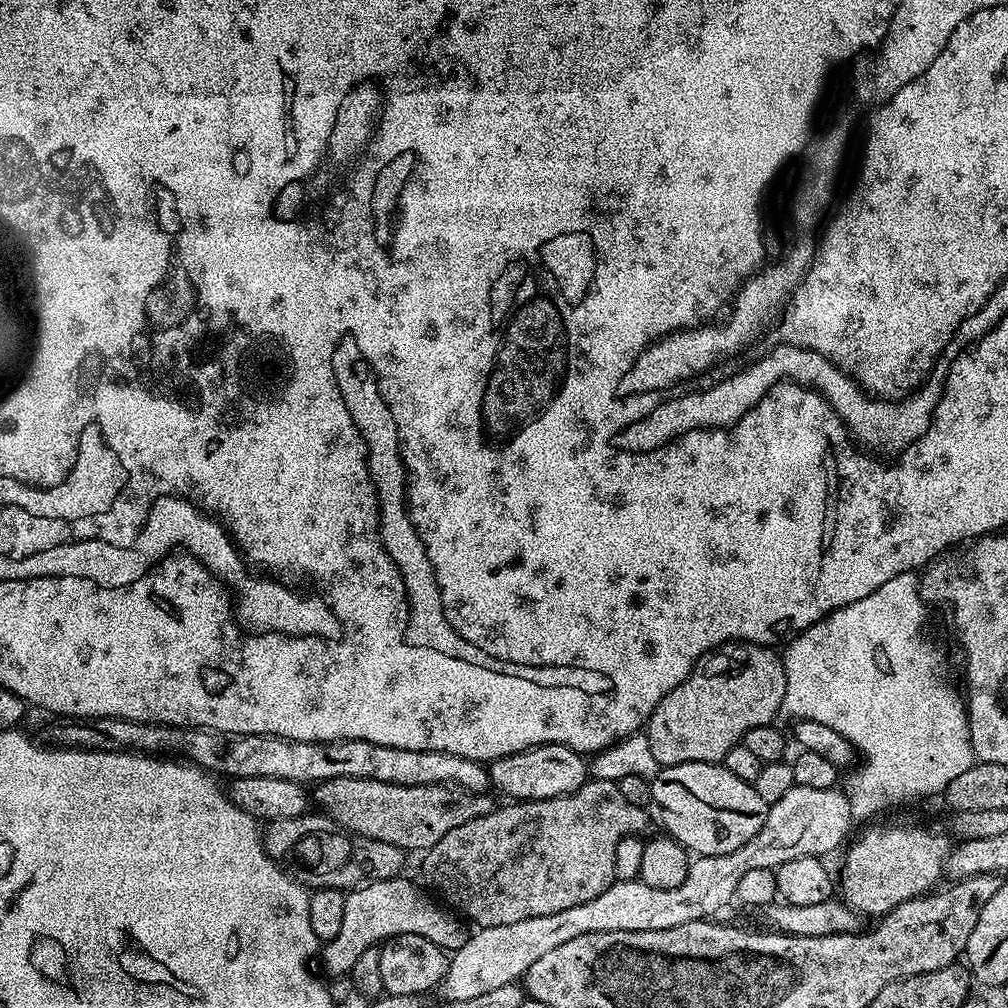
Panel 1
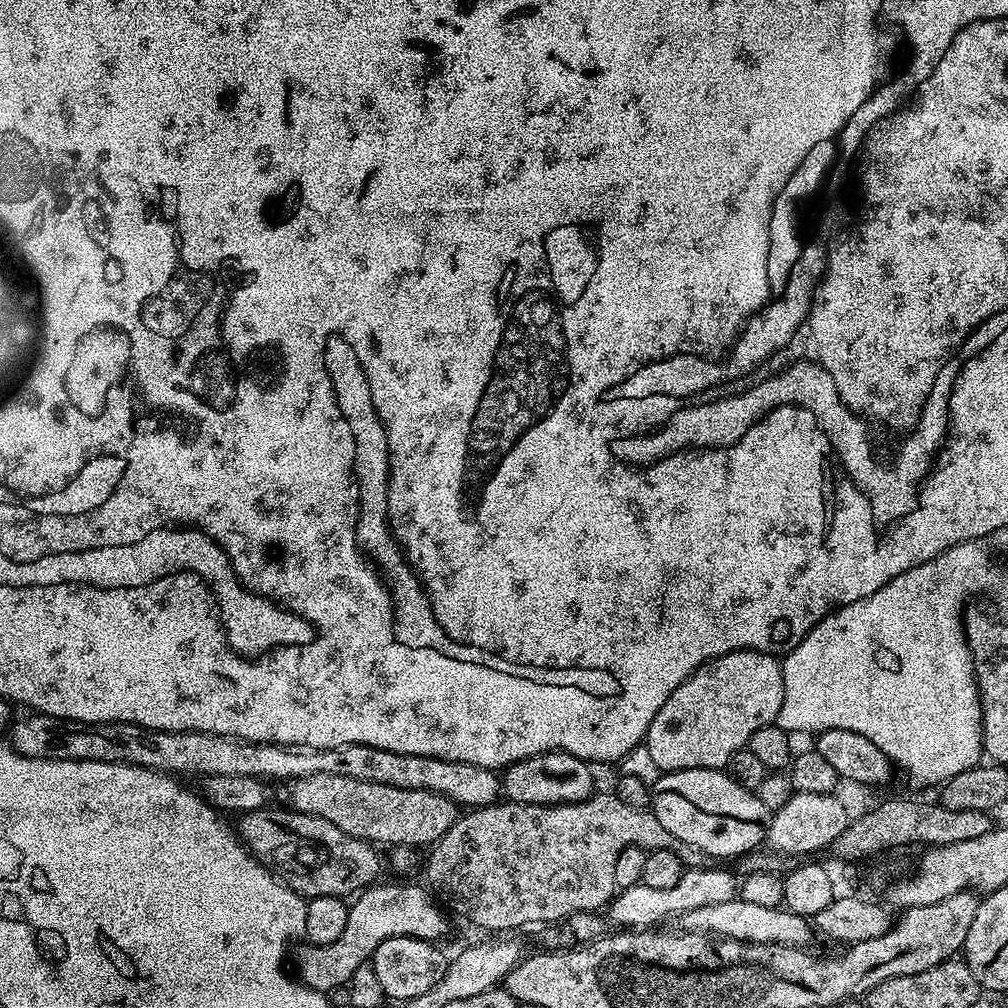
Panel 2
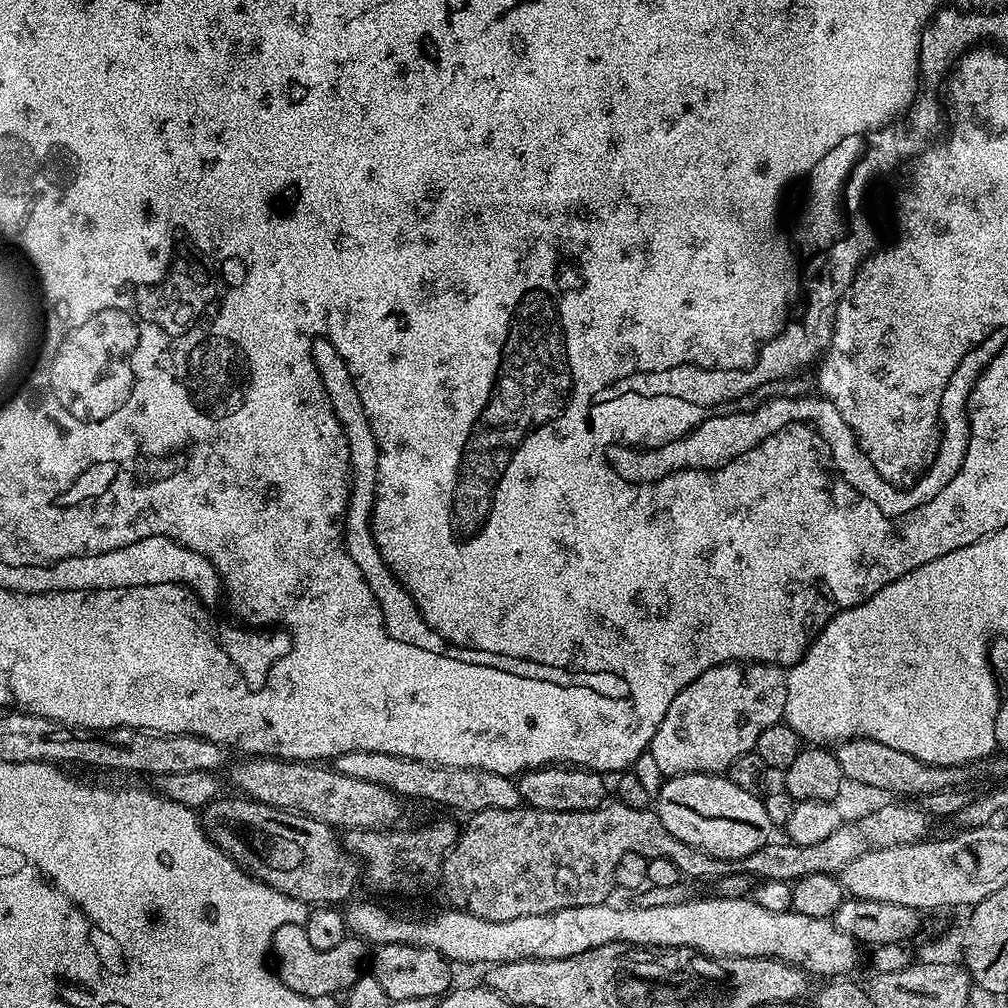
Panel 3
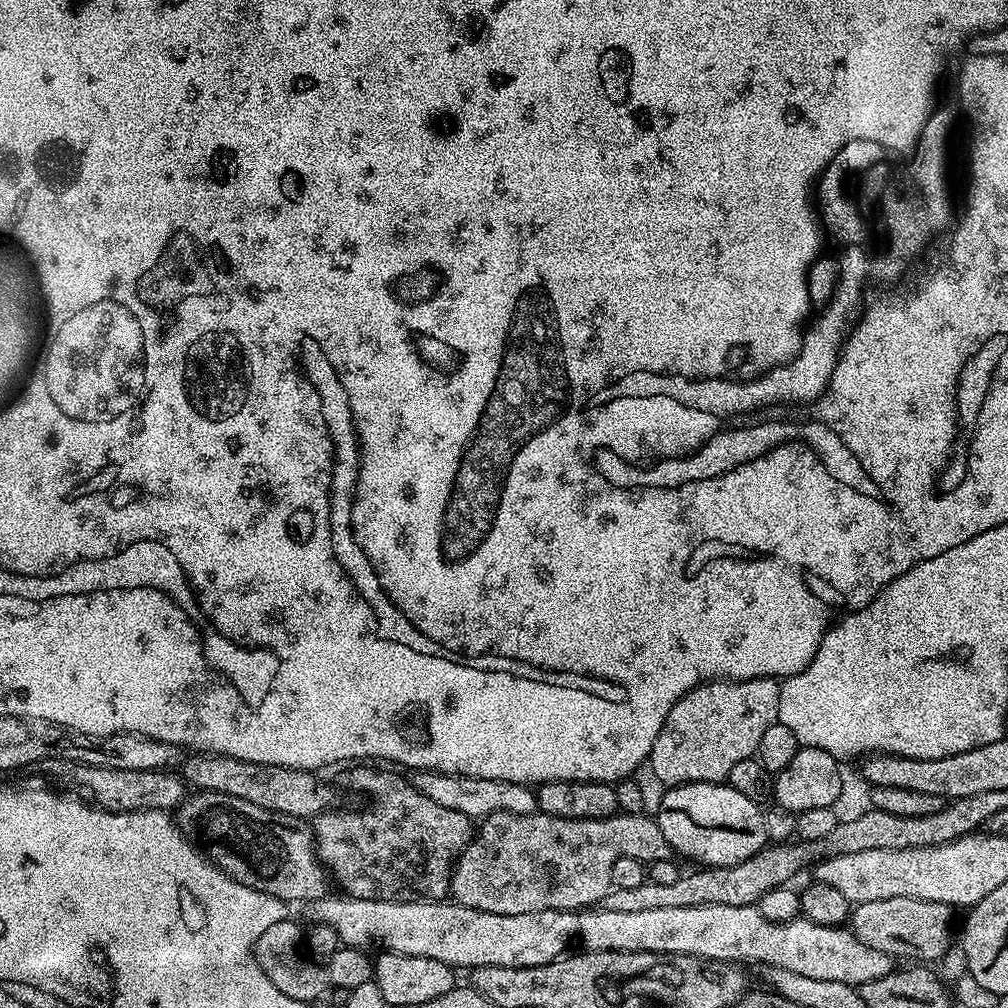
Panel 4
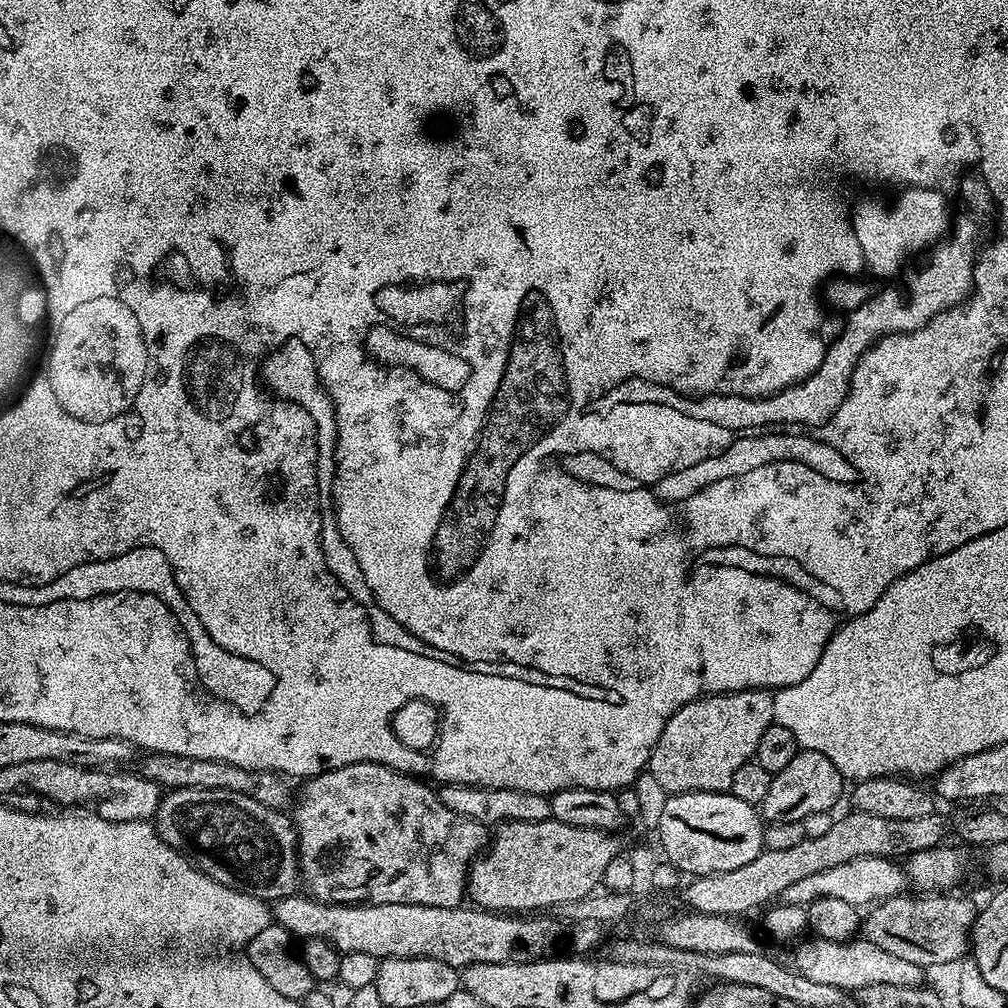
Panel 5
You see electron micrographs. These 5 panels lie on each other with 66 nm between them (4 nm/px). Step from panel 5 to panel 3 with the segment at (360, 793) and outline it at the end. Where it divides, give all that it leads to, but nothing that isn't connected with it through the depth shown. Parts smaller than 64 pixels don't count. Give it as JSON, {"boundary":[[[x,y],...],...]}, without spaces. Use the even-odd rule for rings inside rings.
{"boundary":[[[436,820],[425,828],[404,828],[396,826],[391,830],[348,830],[343,833],[342,843],[362,865],[362,880],[376,892],[397,892],[400,896],[416,896],[423,888],[437,883],[444,856],[456,844],[457,825],[448,820]]]}

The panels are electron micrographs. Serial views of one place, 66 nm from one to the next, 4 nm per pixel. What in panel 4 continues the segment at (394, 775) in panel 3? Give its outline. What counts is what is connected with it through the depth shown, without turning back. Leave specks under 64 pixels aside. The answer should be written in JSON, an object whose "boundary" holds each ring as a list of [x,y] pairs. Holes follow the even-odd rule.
{"boundary":[[[445,772],[415,773],[410,783],[426,798],[438,802],[438,806],[446,806],[446,810],[458,810],[458,814],[466,814],[473,822],[479,822],[485,816],[509,812],[510,814],[530,814],[537,811],[536,794],[529,785],[518,782],[502,782],[494,778],[478,778],[477,776],[459,776]]]}

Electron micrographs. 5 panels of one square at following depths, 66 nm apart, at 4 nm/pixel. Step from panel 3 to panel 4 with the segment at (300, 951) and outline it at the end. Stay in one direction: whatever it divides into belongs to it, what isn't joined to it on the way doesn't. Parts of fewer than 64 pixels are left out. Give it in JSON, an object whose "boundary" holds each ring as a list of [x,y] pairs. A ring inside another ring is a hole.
{"boundary":[[[289,918],[282,922],[274,922],[274,925],[262,934],[254,953],[259,965],[262,966],[262,972],[270,978],[278,990],[281,990],[282,994],[310,1004],[312,1000],[323,993],[324,995],[329,993],[333,988],[350,990],[374,978],[373,961],[361,949],[339,948],[322,963],[309,958],[304,953],[303,927],[300,928],[294,920]]]}

